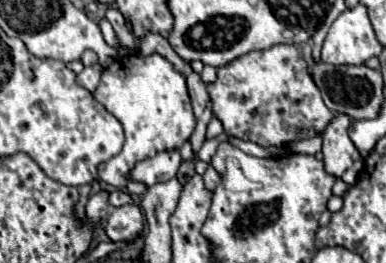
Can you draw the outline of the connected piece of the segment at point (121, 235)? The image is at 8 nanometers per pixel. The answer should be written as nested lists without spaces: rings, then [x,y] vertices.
[[[125,204],[119,208],[113,208],[109,214],[107,226],[105,226],[107,236],[113,242],[131,242],[143,232],[143,212],[135,204]]]

